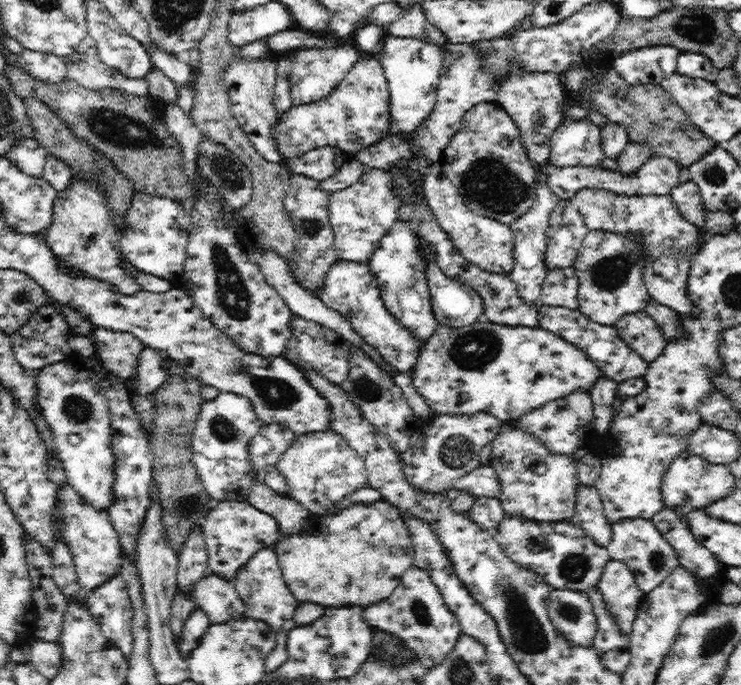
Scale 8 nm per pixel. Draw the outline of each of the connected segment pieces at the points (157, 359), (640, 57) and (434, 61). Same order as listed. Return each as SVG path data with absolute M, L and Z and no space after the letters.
M145 347L140 353L138 359L138 367L136 368L136 375L134 380L134 390L140 394L153 394L156 388L166 383L167 367L163 364L164 354L158 349Z
M647 46L641 49L629 50L616 57L613 69L633 85L660 85L660 81L672 76L676 72L676 59L682 51L673 46Z
M428 23L426 30L427 38L424 41L418 38L396 38L396 36L388 35L383 43L382 54L378 59L384 70L390 93L389 114L392 114L392 128L387 134L388 137L394 134L414 134L414 130L418 130L418 126L422 126L434 110L444 62L444 48L448 44L448 39L442 34L441 27L433 26L433 23Z

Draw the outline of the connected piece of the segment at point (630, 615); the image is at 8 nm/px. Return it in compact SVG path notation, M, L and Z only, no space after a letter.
M610 559L597 587L604 595L604 603L616 619L620 633L629 634L645 596L645 592L638 588L633 572L622 561Z

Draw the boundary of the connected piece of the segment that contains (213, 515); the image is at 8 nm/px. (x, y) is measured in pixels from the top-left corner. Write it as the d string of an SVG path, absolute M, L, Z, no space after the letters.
M247 499L213 503L208 517L201 523L210 572L230 581L260 549L278 542L281 533L278 520L252 506Z

